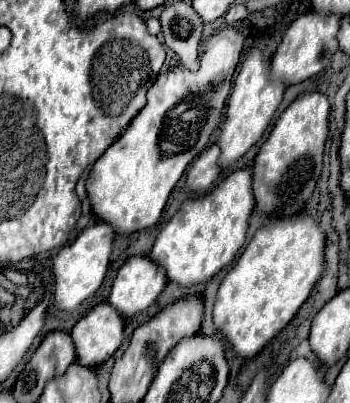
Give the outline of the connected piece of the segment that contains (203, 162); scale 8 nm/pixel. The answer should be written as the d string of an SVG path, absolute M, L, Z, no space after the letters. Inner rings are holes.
M210 145L208 149L204 149L192 161L192 165L188 169L188 175L186 175L186 187L190 191L204 193L204 191L208 191L214 185L214 181L220 175L218 157L220 157L220 147L218 145Z

